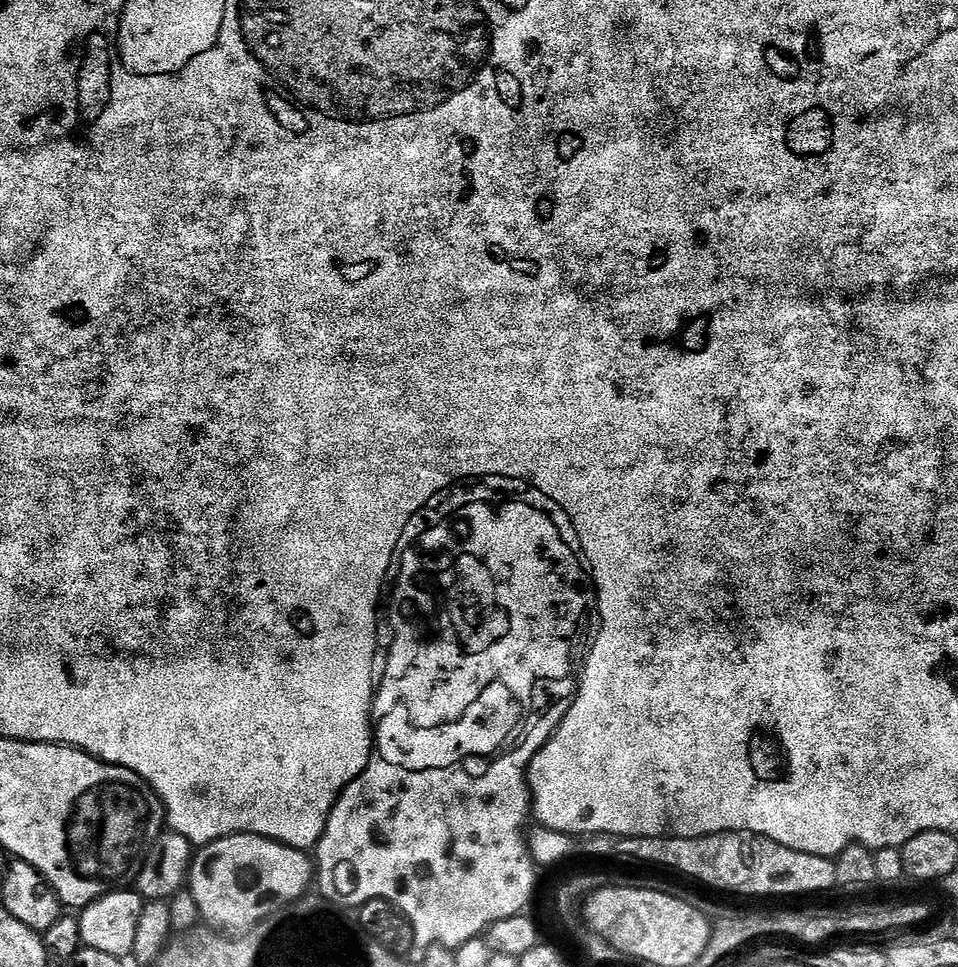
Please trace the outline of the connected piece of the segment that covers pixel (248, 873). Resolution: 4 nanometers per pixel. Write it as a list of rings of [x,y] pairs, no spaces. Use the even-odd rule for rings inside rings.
[[[254,834],[227,836],[214,841],[213,844],[203,845],[195,853],[190,873],[190,889],[201,917],[205,921],[208,919],[216,927],[213,929],[223,930],[228,934],[243,934],[268,917],[275,916],[289,904],[295,904],[309,891],[307,888],[311,884],[313,887],[314,864],[307,851],[291,848],[276,840],[267,840],[265,836]]]

